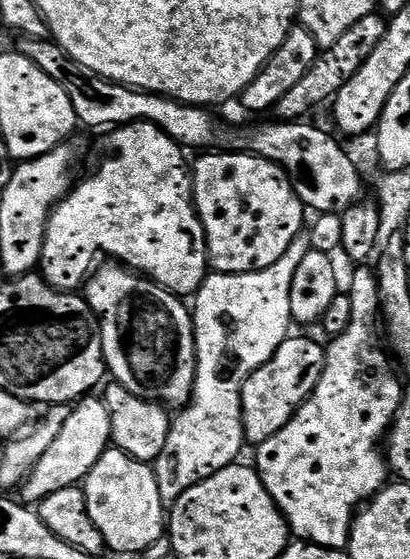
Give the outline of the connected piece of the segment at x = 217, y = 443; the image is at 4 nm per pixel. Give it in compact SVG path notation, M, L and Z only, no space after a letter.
M302 232L294 236L294 244L286 248L286 256L262 272L249 274L209 273L204 285L194 295L196 328L196 383L192 399L172 418L166 448L154 463L158 492L171 504L194 484L204 482L214 472L233 465L246 447L242 388L246 380L290 336L294 323L290 312L290 284L302 256L312 249L312 235Z

